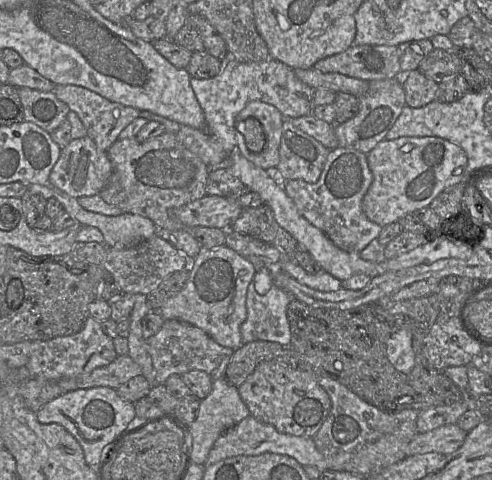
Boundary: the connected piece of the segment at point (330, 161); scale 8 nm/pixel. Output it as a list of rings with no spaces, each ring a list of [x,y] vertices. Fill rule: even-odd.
[[[337,147],[330,150],[316,183],[310,184],[302,179],[288,180],[285,192],[293,200],[300,214],[323,231],[338,248],[348,253],[360,253],[372,240],[377,239],[383,229],[369,220],[362,210],[363,197],[372,181],[373,174],[368,166],[367,154],[352,148]]]

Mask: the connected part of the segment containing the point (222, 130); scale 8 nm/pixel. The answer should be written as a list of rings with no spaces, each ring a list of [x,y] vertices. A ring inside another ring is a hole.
[[[232,56],[222,61],[218,75],[209,79],[191,77],[190,83],[204,112],[205,126],[196,129],[180,125],[176,136],[179,142],[197,155],[209,170],[225,166],[225,162],[228,162],[237,151],[236,117],[247,104],[261,101],[276,107],[285,119],[298,118],[312,114],[316,90],[299,80],[294,69],[280,61],[271,59],[246,62]]]

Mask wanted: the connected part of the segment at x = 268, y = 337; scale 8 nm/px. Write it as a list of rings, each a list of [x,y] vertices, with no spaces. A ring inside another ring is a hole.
[[[252,279],[246,294],[247,317],[240,327],[242,343],[270,341],[282,346],[288,345],[290,327],[286,310],[292,299],[292,295],[274,284],[266,294],[260,295]]]

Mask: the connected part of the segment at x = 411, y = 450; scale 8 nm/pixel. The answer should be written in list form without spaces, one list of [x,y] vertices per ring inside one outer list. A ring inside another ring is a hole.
[[[457,424],[444,425],[417,434],[406,449],[406,457],[430,452],[450,455],[462,446],[467,435]]]

